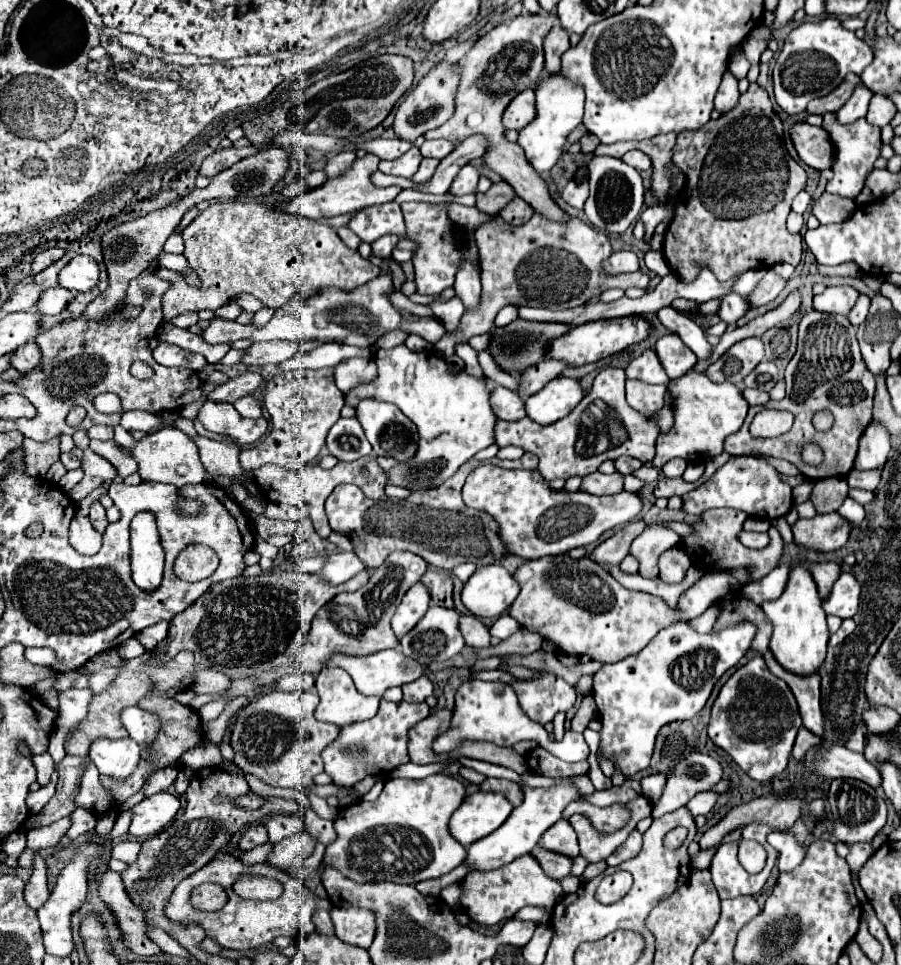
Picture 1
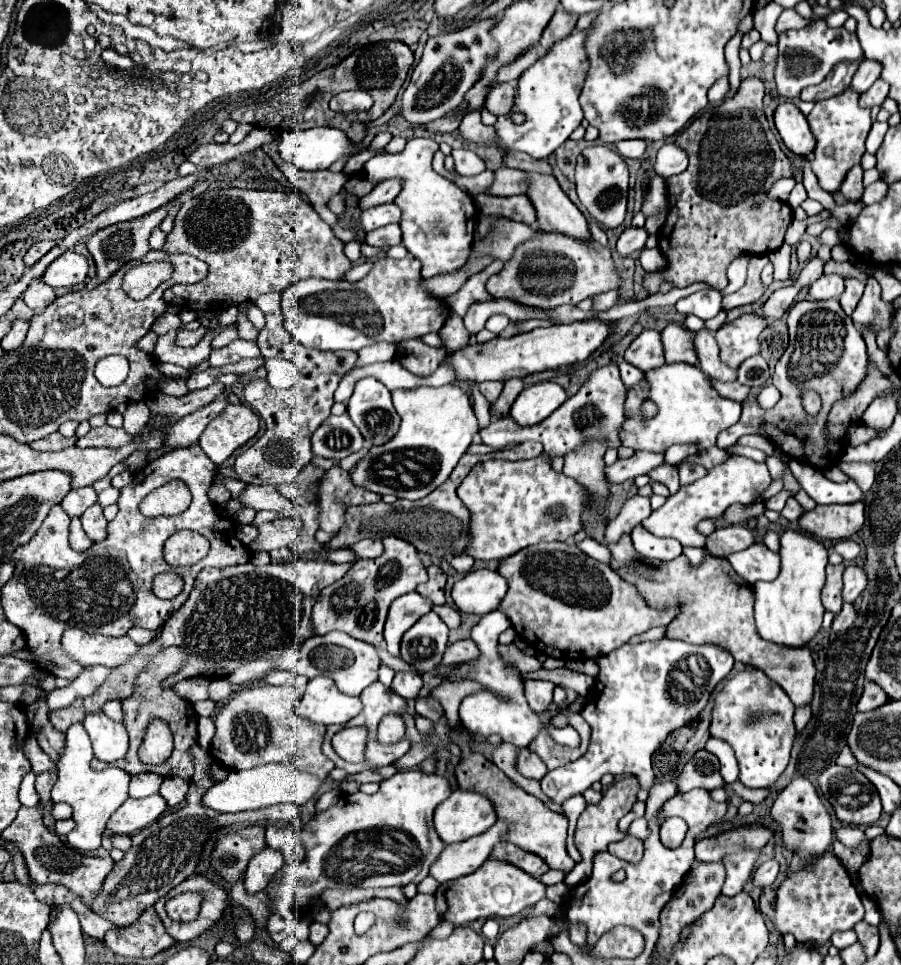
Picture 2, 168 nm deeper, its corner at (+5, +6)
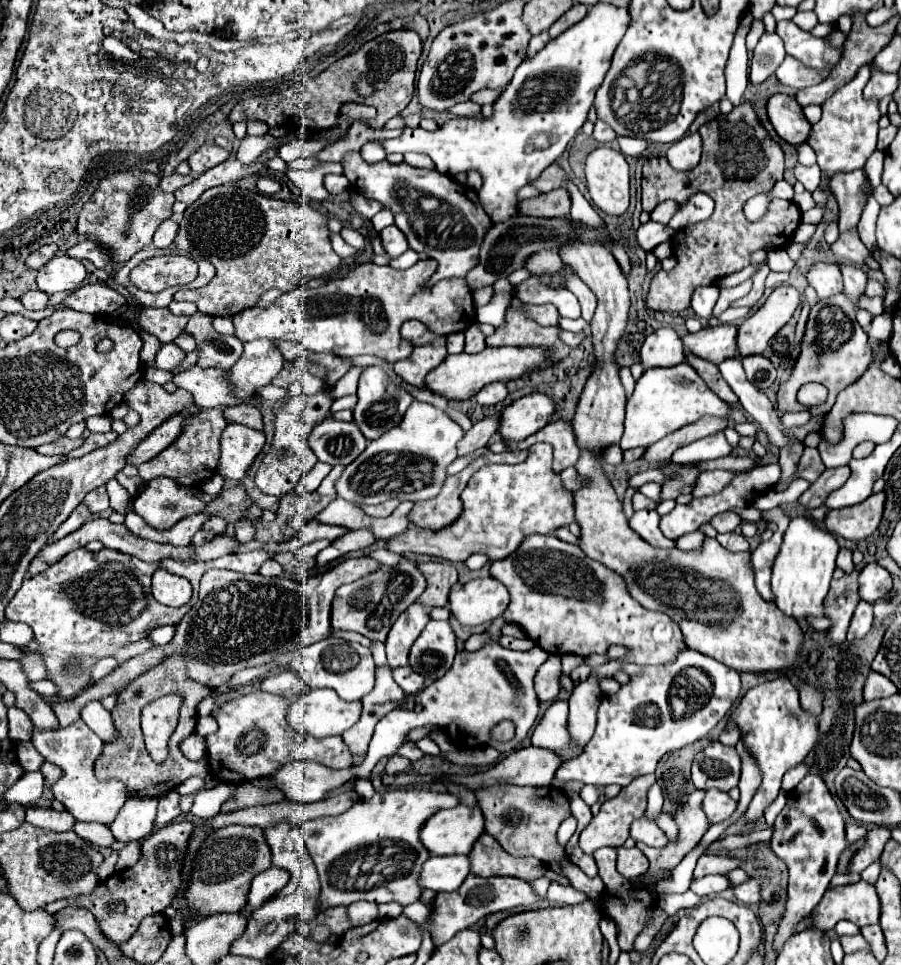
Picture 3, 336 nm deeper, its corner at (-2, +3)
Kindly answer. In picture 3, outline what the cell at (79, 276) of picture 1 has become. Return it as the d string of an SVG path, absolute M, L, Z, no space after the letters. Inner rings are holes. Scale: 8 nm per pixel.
M59 255L59 257L53 257L39 271L37 285L41 291L53 295L59 291L75 291L85 277L87 277L87 269L79 259Z

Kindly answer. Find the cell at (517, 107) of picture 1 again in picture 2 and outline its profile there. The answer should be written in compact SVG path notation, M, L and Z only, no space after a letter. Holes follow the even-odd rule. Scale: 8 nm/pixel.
M506 82L506 84L500 84L500 86L494 86L490 92L488 92L488 98L484 102L484 108L488 112L492 112L494 116L502 116L506 112L510 112L512 104L514 104L514 94L516 94L516 86L512 82Z

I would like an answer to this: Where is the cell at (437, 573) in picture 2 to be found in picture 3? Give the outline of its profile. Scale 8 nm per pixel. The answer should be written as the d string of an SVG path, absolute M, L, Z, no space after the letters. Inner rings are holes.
M447 561L421 563L419 569L427 579L427 589L417 601L425 607L447 607L451 587L457 583L457 569Z

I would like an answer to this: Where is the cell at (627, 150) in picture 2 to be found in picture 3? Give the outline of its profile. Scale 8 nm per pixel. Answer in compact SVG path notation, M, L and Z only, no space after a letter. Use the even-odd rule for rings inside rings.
M619 137L619 147L623 155L629 157L639 157L645 149L647 149L647 141L645 139L627 139L627 137Z

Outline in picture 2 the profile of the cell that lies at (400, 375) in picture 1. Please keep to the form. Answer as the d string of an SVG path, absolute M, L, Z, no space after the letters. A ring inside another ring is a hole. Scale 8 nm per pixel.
M446 384L440 388L394 390L392 400L400 416L400 428L388 444L372 446L354 466L350 472L352 484L376 494L394 494L406 500L420 500L450 476L460 456L472 444L472 436L478 432L478 420L468 396L456 384Z

